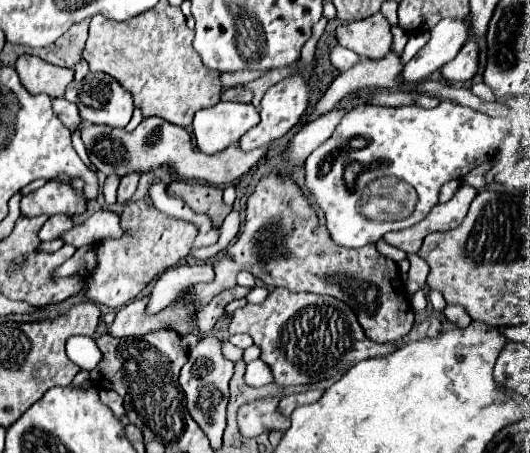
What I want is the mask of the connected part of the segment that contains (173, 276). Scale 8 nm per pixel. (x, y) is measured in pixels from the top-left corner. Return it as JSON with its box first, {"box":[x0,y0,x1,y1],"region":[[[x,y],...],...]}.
{"box":[149,265,213,315],"region":[[[177,265],[169,271],[161,273],[149,291],[149,315],[169,307],[181,289],[197,285],[197,283],[209,283],[213,279],[213,267],[211,265]]]}

